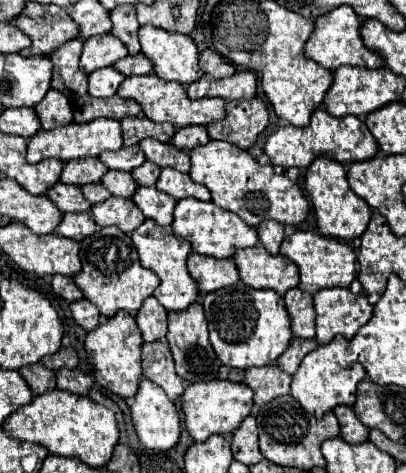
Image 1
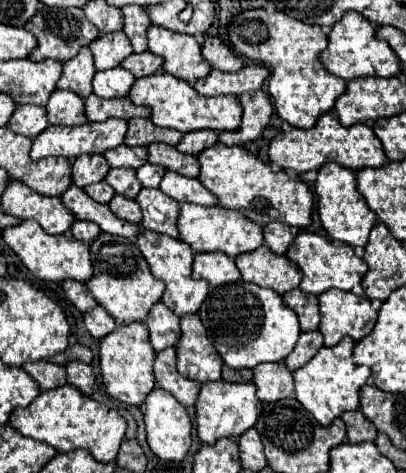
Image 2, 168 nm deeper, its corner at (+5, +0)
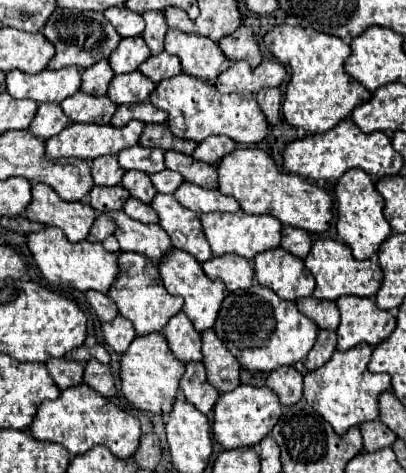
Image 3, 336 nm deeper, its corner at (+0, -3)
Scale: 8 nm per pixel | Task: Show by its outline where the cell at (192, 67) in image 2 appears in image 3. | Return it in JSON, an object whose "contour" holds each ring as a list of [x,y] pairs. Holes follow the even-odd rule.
{"contour":[[[168,29],[164,51],[180,59],[182,71],[186,75],[198,77],[202,81],[214,81],[230,67],[230,61],[220,51],[216,41],[200,35],[186,35],[180,29]]]}

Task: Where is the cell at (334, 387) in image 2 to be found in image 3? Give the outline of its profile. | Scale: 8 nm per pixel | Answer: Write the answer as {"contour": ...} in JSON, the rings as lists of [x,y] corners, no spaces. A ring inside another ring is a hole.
{"contour":[[[360,343],[348,351],[336,351],[324,367],[308,371],[304,375],[304,399],[334,427],[338,435],[344,435],[350,427],[362,421],[376,419],[378,395],[390,389],[390,375],[370,373],[366,369],[370,355],[372,355],[370,345]]]}

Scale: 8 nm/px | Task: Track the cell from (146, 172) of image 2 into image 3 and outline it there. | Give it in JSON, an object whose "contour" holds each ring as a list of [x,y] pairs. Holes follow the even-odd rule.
{"contour":[[[164,169],[160,173],[152,173],[150,179],[152,179],[152,185],[156,187],[158,193],[174,193],[178,189],[178,185],[184,181],[184,177],[180,173],[170,171],[170,169]]]}

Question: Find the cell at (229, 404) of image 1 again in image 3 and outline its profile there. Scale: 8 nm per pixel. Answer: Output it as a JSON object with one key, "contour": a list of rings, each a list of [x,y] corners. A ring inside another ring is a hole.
{"contour":[[[238,385],[234,391],[220,393],[214,405],[214,423],[212,435],[224,449],[236,447],[252,447],[266,437],[272,427],[276,425],[278,417],[282,415],[282,407],[276,395],[268,387],[254,387],[254,385]]]}

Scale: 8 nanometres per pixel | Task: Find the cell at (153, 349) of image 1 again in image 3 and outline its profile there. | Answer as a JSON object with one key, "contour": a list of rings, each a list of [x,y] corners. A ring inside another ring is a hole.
{"contour":[[[198,361],[186,363],[186,371],[180,379],[180,393],[202,413],[208,413],[220,395],[212,385],[208,385],[204,365]]]}

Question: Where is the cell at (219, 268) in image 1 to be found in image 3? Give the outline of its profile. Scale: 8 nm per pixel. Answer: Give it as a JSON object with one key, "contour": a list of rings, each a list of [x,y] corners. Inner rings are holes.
{"contour":[[[226,253],[204,261],[202,269],[210,279],[222,279],[228,291],[248,289],[254,283],[252,263],[234,253]]]}

